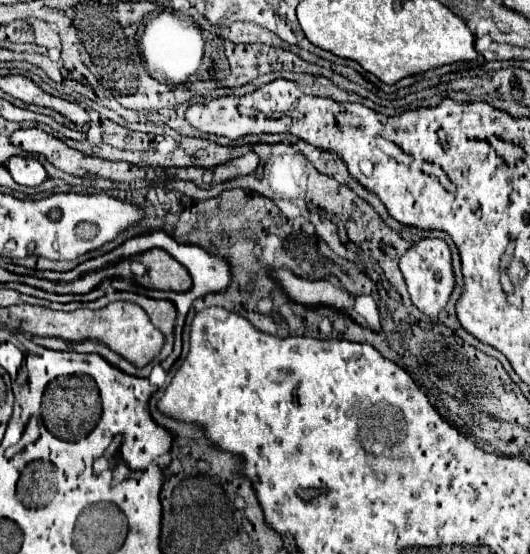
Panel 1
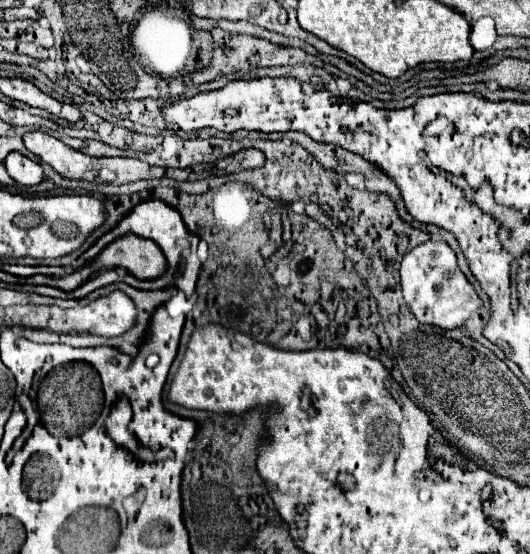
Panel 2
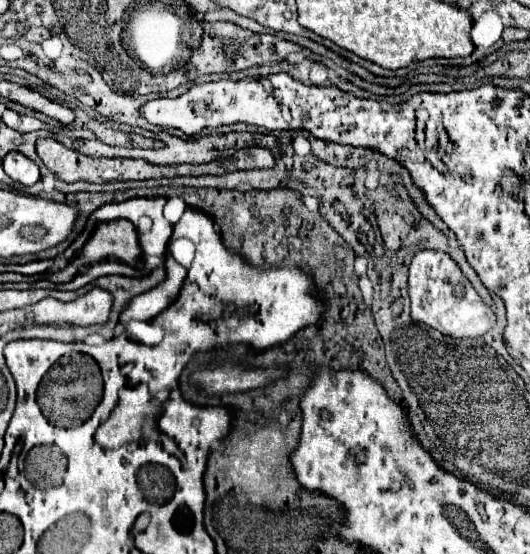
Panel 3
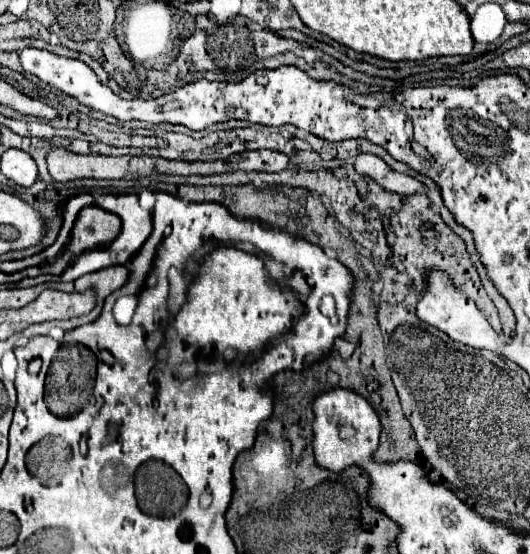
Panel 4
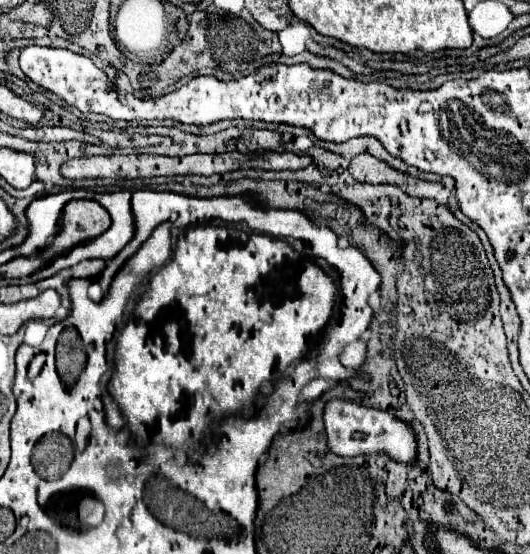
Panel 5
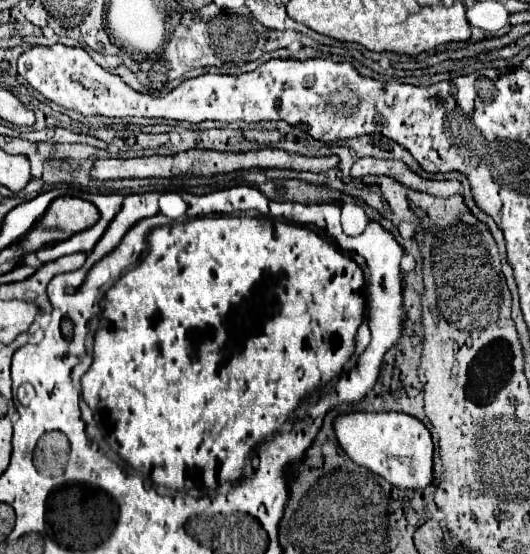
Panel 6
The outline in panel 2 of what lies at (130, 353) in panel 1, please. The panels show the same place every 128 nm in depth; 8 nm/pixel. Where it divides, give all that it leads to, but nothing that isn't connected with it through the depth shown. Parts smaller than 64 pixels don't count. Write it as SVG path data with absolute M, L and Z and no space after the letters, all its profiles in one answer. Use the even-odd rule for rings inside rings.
M120 290L98 298L94 302L90 302L88 306L78 306L72 310L62 310L58 306L26 306L26 324L28 328L38 328L38 330L52 330L58 334L98 334L98 336L122 336L124 332L128 332L138 318L138 310L134 306L134 302Z

